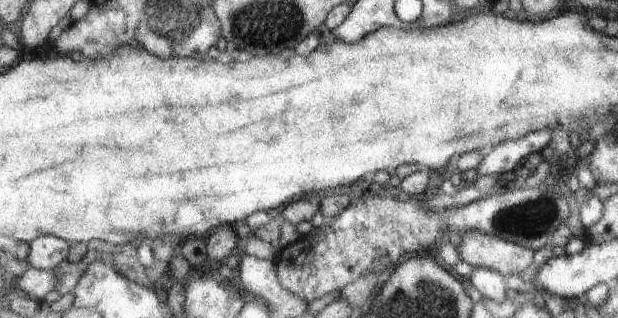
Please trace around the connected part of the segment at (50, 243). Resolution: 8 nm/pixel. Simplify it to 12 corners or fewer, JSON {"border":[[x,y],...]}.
{"border":[[39,236],[29,244],[31,267],[53,270],[68,259],[71,242]]}

